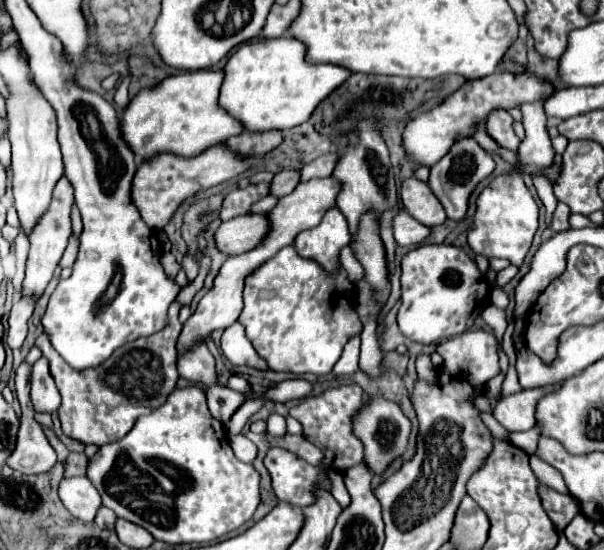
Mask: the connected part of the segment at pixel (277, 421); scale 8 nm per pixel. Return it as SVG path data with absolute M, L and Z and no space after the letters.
M272 414L272 416L268 418L266 424L268 424L266 434L276 436L276 438L280 438L280 436L286 434L286 418L284 418L284 416L280 416L280 414Z

